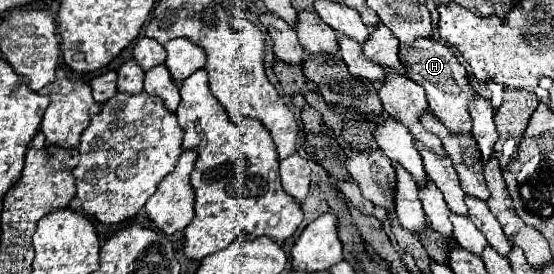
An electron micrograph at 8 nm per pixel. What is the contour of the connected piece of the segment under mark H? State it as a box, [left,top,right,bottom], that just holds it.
[398,37,476,133]

